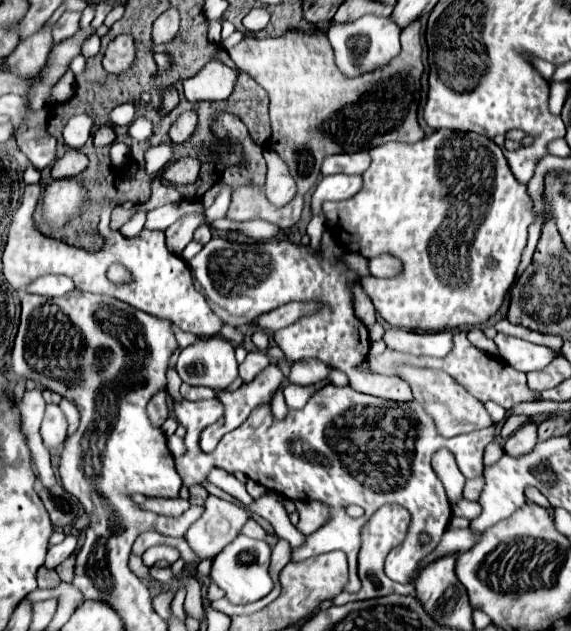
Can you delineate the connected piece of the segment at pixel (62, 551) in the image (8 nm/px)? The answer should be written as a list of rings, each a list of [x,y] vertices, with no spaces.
[[[66,535],[66,539],[60,545],[54,545],[48,549],[44,566],[48,569],[55,569],[56,565],[60,565],[76,549],[76,545],[78,545],[78,539],[74,535]]]

